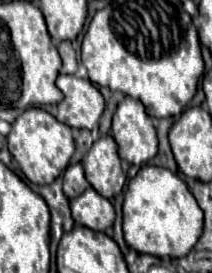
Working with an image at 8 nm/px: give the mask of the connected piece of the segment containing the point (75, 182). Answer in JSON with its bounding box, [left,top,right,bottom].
[64,164,88,200]

